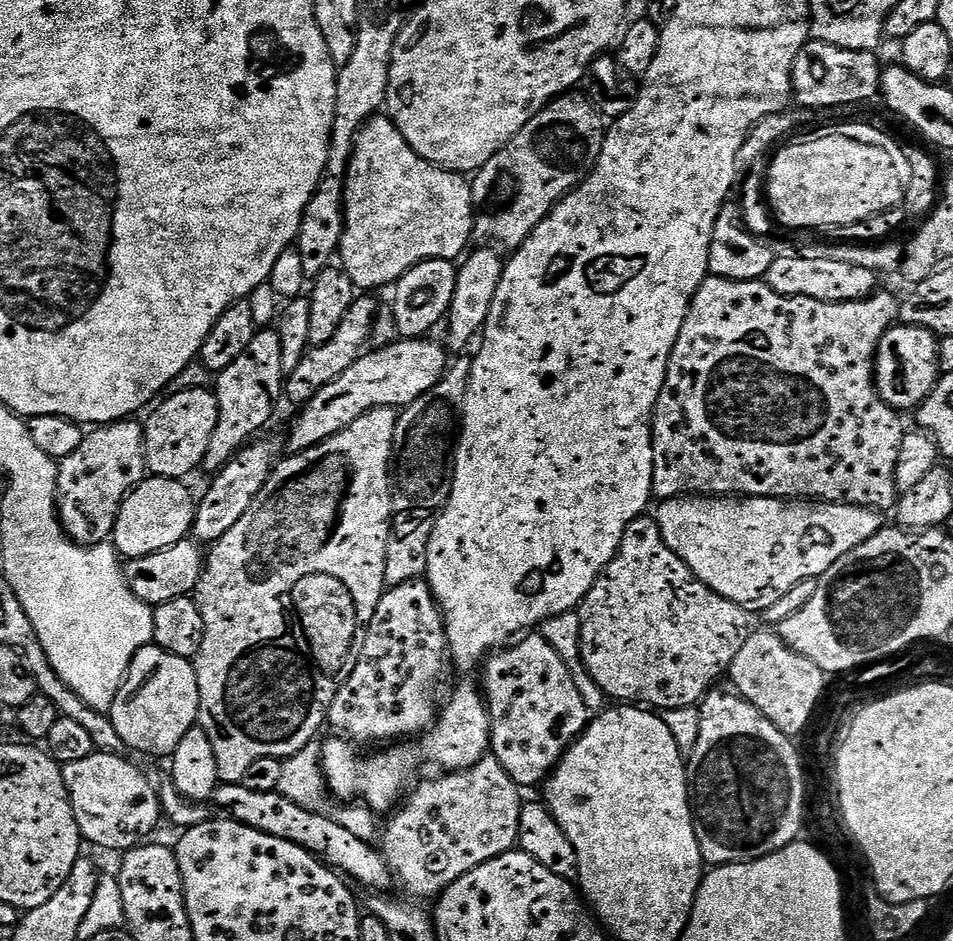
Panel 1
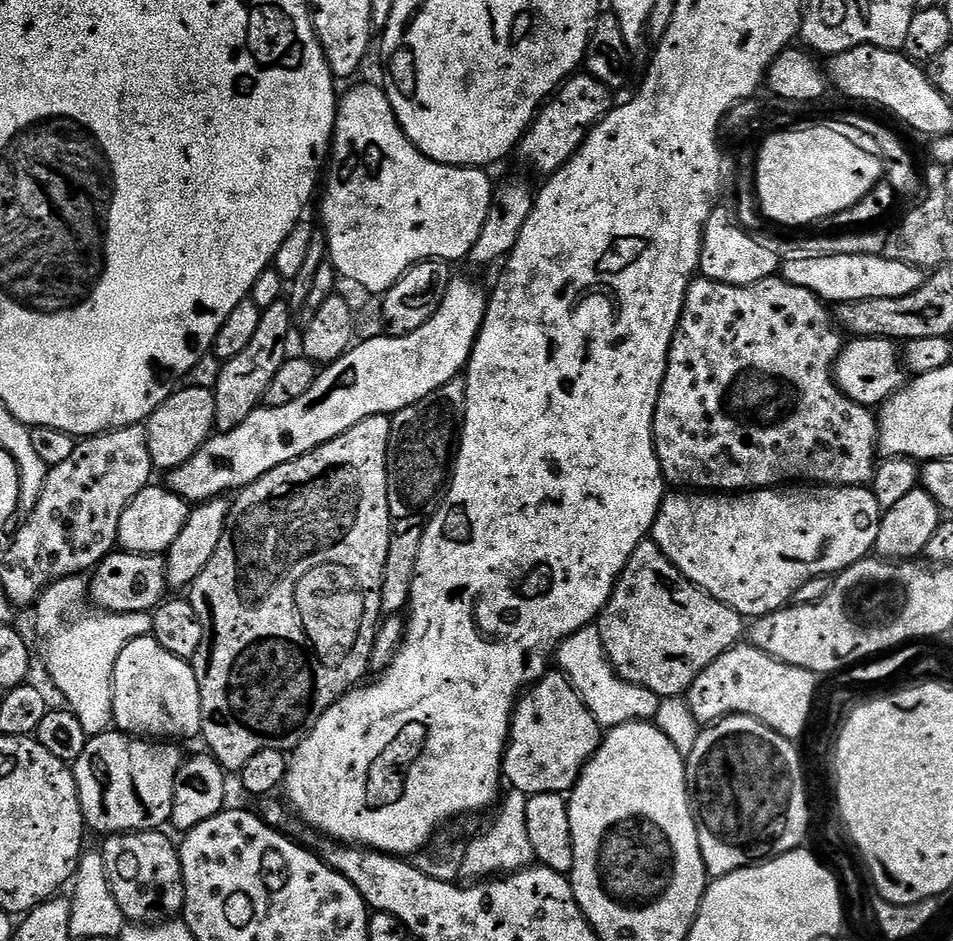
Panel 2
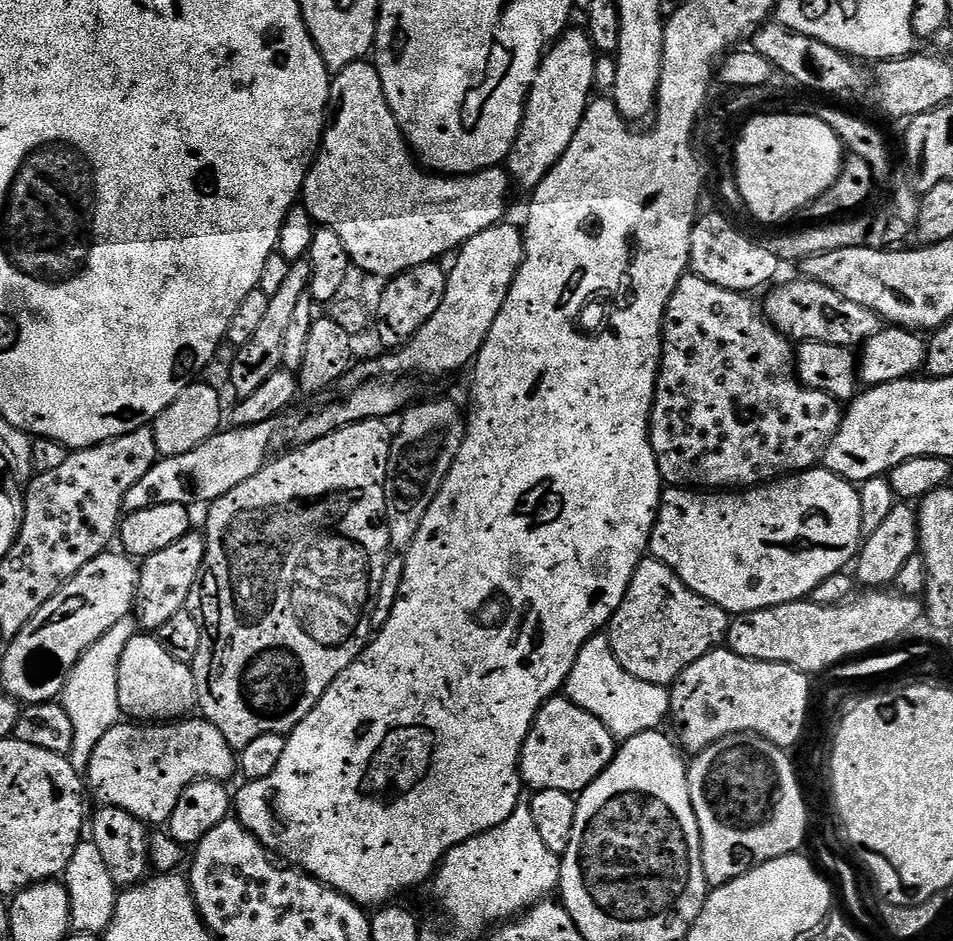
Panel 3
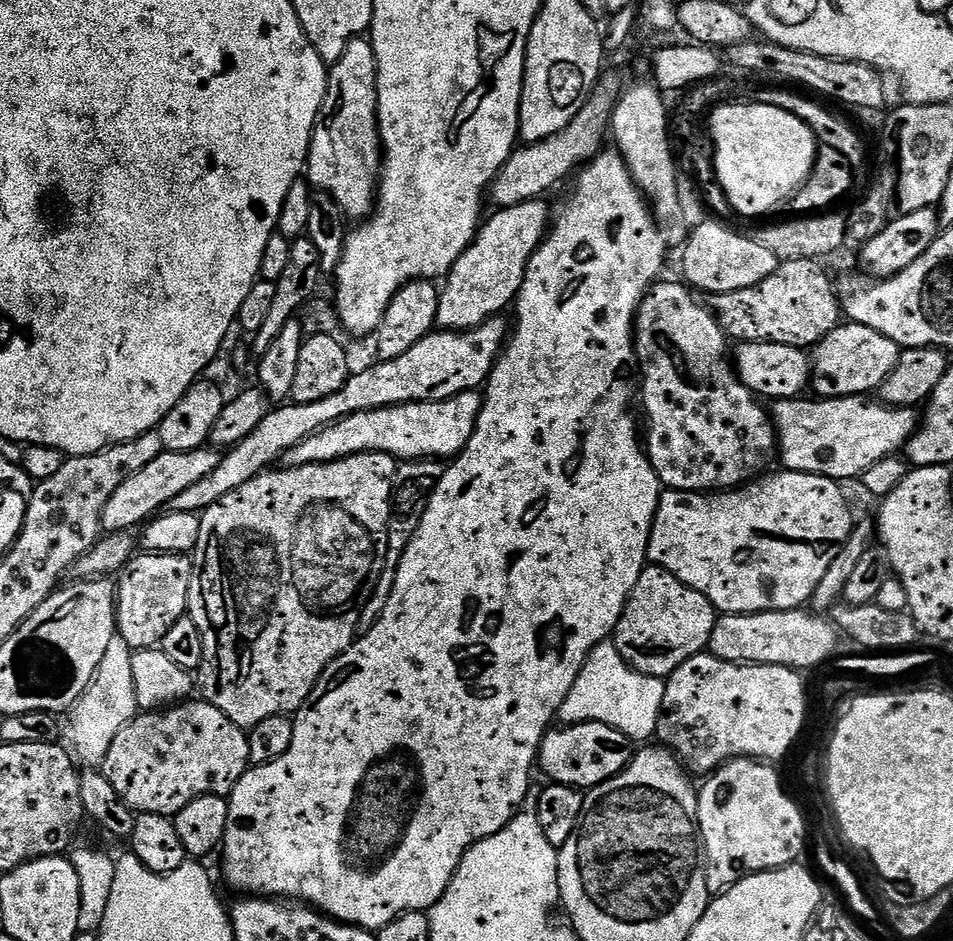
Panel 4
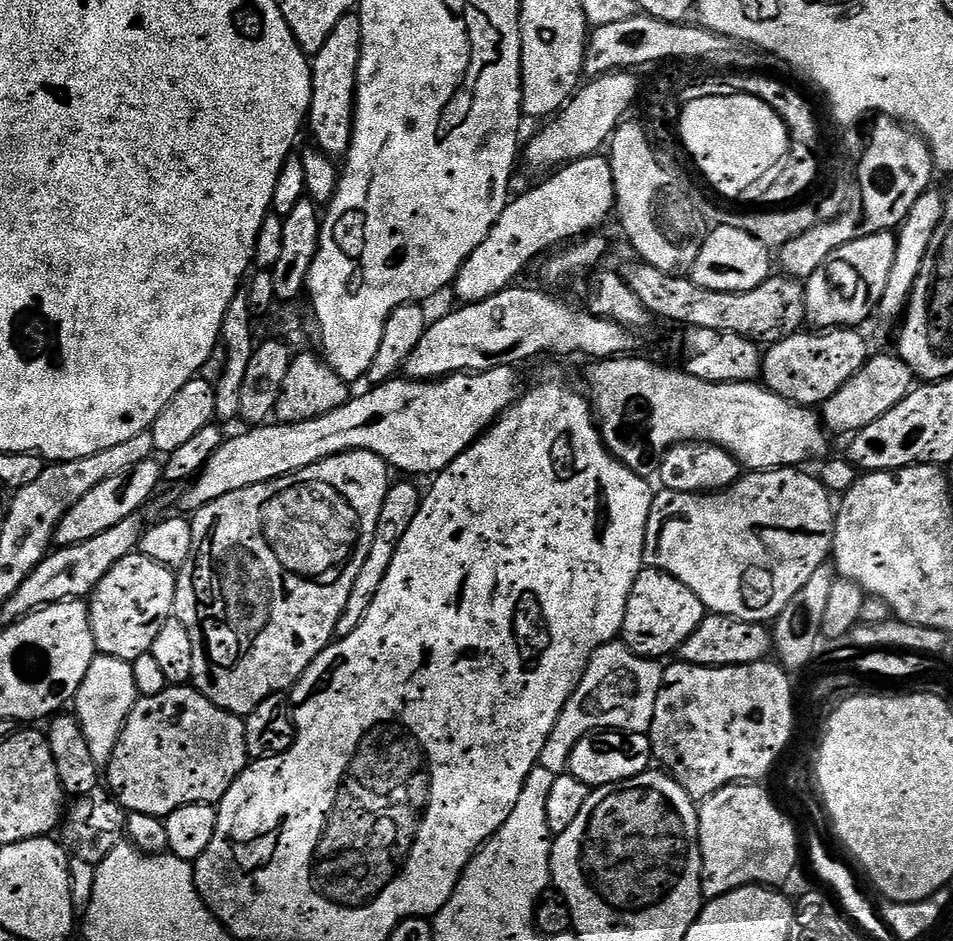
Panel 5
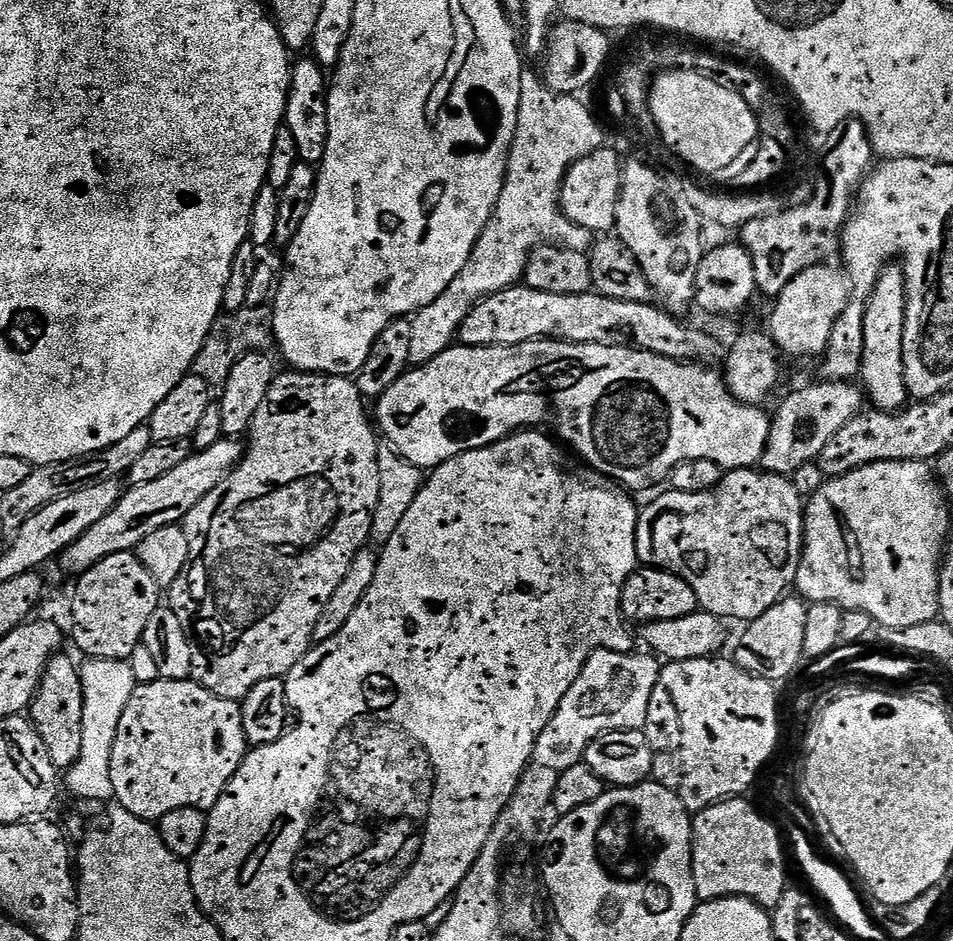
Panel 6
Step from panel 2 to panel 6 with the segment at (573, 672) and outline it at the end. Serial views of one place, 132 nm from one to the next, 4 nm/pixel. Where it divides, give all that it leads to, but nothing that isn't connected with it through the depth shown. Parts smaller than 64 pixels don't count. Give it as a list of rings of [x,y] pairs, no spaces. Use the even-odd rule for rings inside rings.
[[[600,648],[582,666],[582,674],[566,690],[554,718],[542,730],[536,743],[535,763],[562,773],[581,763],[588,743],[607,732],[643,729],[650,706],[650,694],[660,677],[661,661],[655,655],[636,656],[632,652],[611,652]]]

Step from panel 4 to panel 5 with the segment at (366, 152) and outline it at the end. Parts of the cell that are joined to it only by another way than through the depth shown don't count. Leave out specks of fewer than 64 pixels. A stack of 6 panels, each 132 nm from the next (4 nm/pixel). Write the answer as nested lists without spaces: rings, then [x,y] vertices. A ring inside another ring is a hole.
[[[356,14],[343,16],[334,30],[322,42],[322,50],[311,57],[312,101],[308,107],[307,131],[312,131],[315,147],[327,156],[340,158],[345,155],[352,141],[352,118],[356,106],[356,75],[362,46],[362,26]]]

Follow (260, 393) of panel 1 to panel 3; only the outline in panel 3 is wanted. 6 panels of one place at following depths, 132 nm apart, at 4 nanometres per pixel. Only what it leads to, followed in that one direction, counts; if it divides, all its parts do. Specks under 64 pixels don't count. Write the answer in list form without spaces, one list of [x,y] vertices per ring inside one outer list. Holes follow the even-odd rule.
[[[307,259],[295,261],[289,267],[286,274],[286,282],[278,286],[276,292],[270,295],[270,310],[266,310],[263,321],[254,338],[250,338],[248,344],[239,345],[234,358],[234,370],[232,371],[231,391],[236,391],[237,397],[243,398],[254,394],[266,378],[270,378],[274,373],[281,371],[284,362],[284,343],[286,342],[286,329],[290,327],[290,322],[294,319],[294,309],[298,307],[298,301],[302,294],[310,291],[312,286],[312,266]]]

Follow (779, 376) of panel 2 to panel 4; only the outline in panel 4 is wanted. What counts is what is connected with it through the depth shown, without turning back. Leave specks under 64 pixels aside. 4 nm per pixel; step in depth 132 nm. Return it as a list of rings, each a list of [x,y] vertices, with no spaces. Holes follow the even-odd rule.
[[[657,282],[648,289],[644,300],[636,310],[636,323],[634,325],[634,339],[636,342],[636,358],[638,372],[644,375],[644,412],[648,415],[648,440],[646,436],[646,451],[648,461],[656,471],[656,477],[660,479],[665,489],[674,492],[718,492],[741,487],[753,478],[759,477],[765,471],[764,468],[778,452],[778,437],[776,426],[772,423],[772,417],[767,407],[763,408],[756,393],[751,392],[737,376],[733,361],[730,359],[730,340],[724,335],[722,326],[717,322],[716,315],[711,307],[699,300],[701,297],[687,283],[664,284]]]

